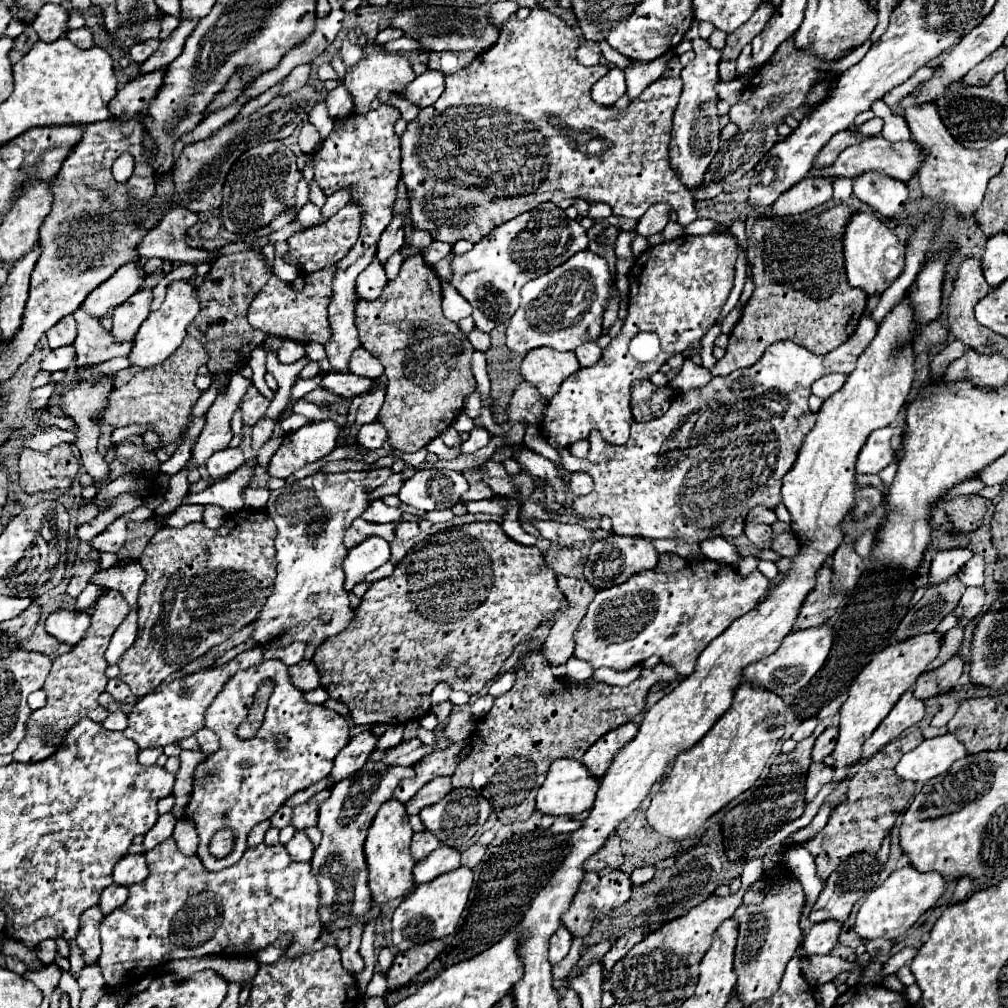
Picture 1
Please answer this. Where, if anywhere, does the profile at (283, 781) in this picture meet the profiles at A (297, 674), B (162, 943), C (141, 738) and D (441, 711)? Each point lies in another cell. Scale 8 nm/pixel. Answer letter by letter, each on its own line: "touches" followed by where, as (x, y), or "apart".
A: touches (292, 683)
B: touches (220, 869)
C: touches (234, 675)
D: apart

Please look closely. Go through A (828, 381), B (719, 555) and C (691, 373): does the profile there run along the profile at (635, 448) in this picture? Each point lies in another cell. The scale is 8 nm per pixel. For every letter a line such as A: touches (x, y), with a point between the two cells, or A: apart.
A: touches (824, 375)
B: touches (715, 535)
C: touches (695, 387)

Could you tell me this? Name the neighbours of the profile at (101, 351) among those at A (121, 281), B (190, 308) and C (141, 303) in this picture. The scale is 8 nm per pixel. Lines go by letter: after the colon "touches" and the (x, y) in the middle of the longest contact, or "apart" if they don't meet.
A: touches (89, 312)
B: touches (131, 348)
C: touches (119, 340)

